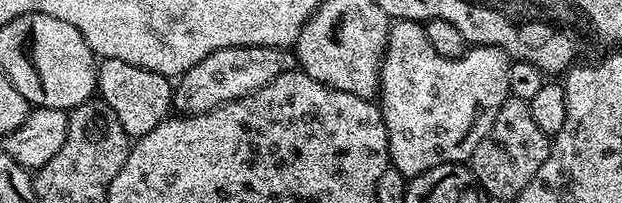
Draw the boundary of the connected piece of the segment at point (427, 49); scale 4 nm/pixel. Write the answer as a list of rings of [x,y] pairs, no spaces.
[[[399,19],[391,22],[390,36],[386,42],[386,53],[382,57],[382,68],[378,74],[377,102],[382,108],[388,133],[390,166],[398,170],[407,181],[436,165],[445,163],[466,163],[470,154],[492,129],[500,105],[511,96],[508,85],[510,56],[499,47],[471,46],[459,59],[445,59],[432,49],[426,36],[425,26],[413,19]]]

